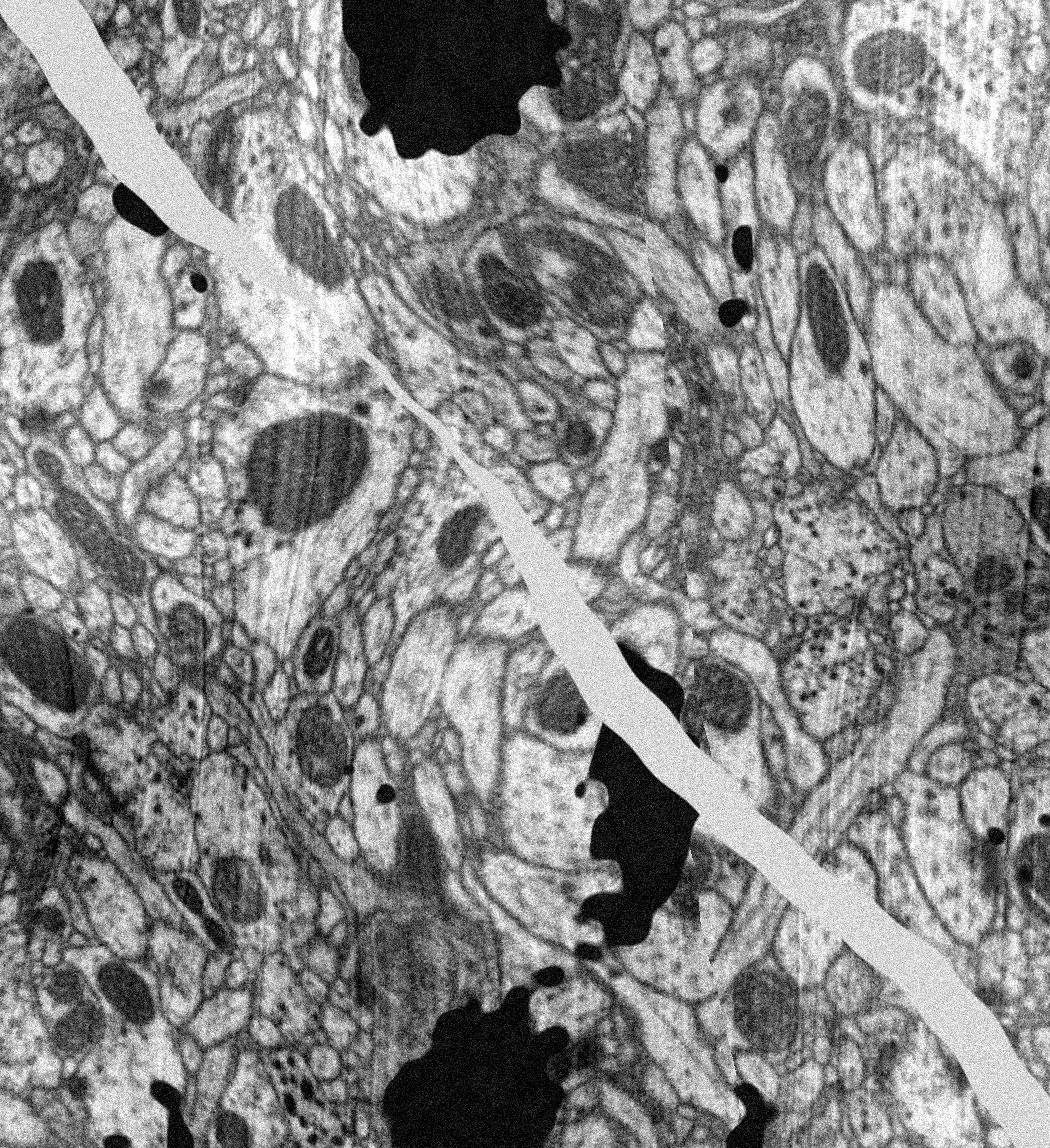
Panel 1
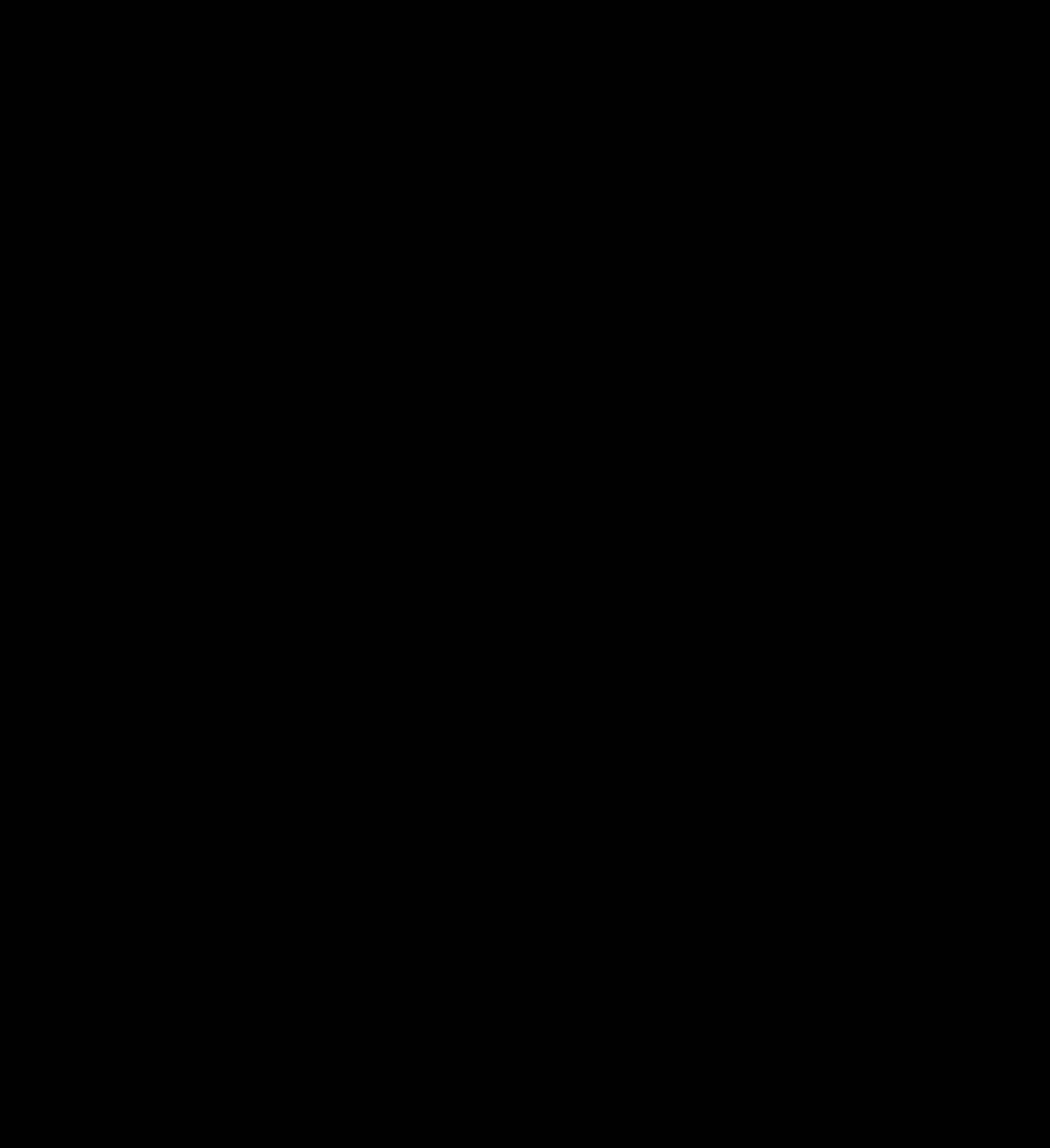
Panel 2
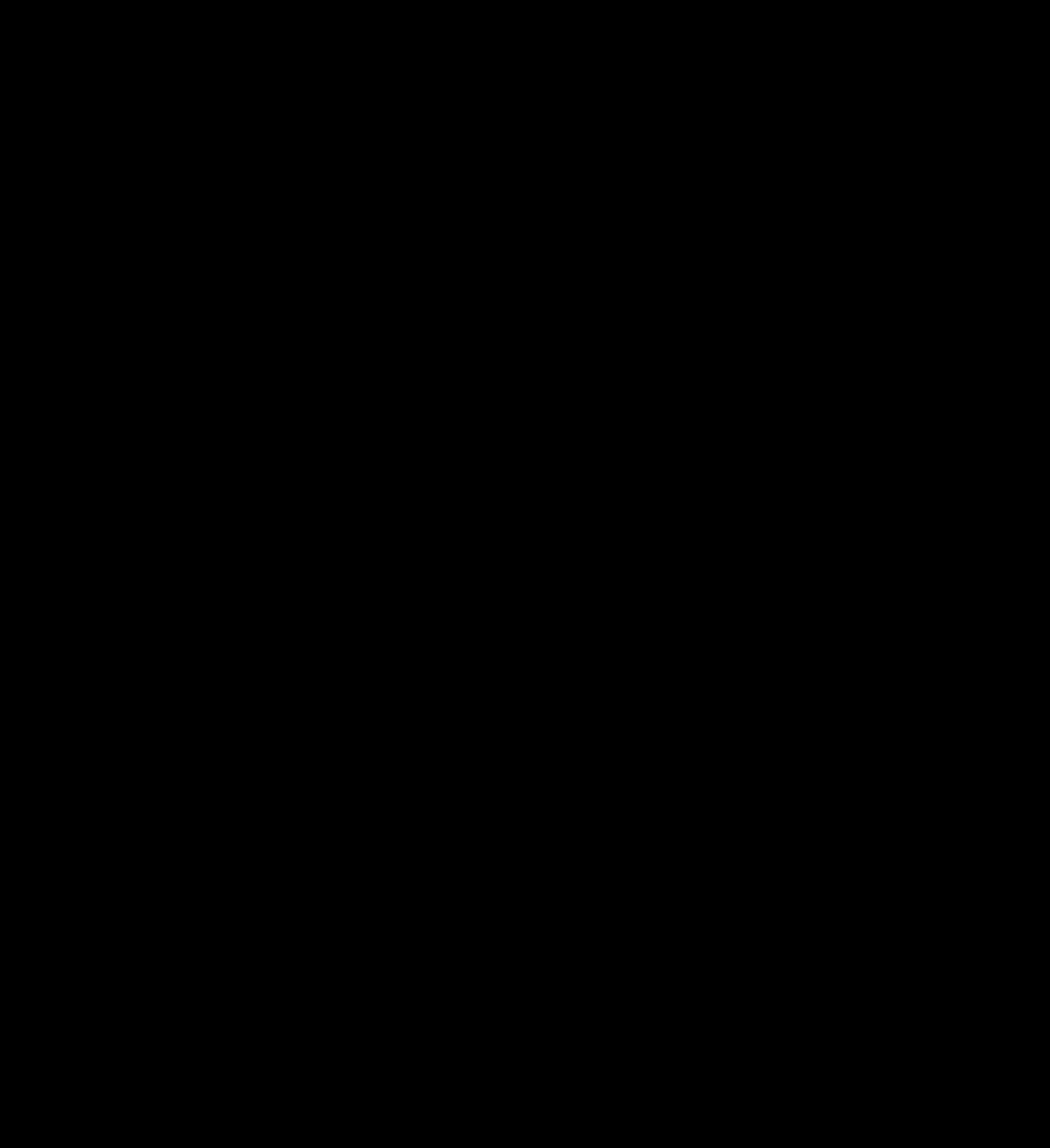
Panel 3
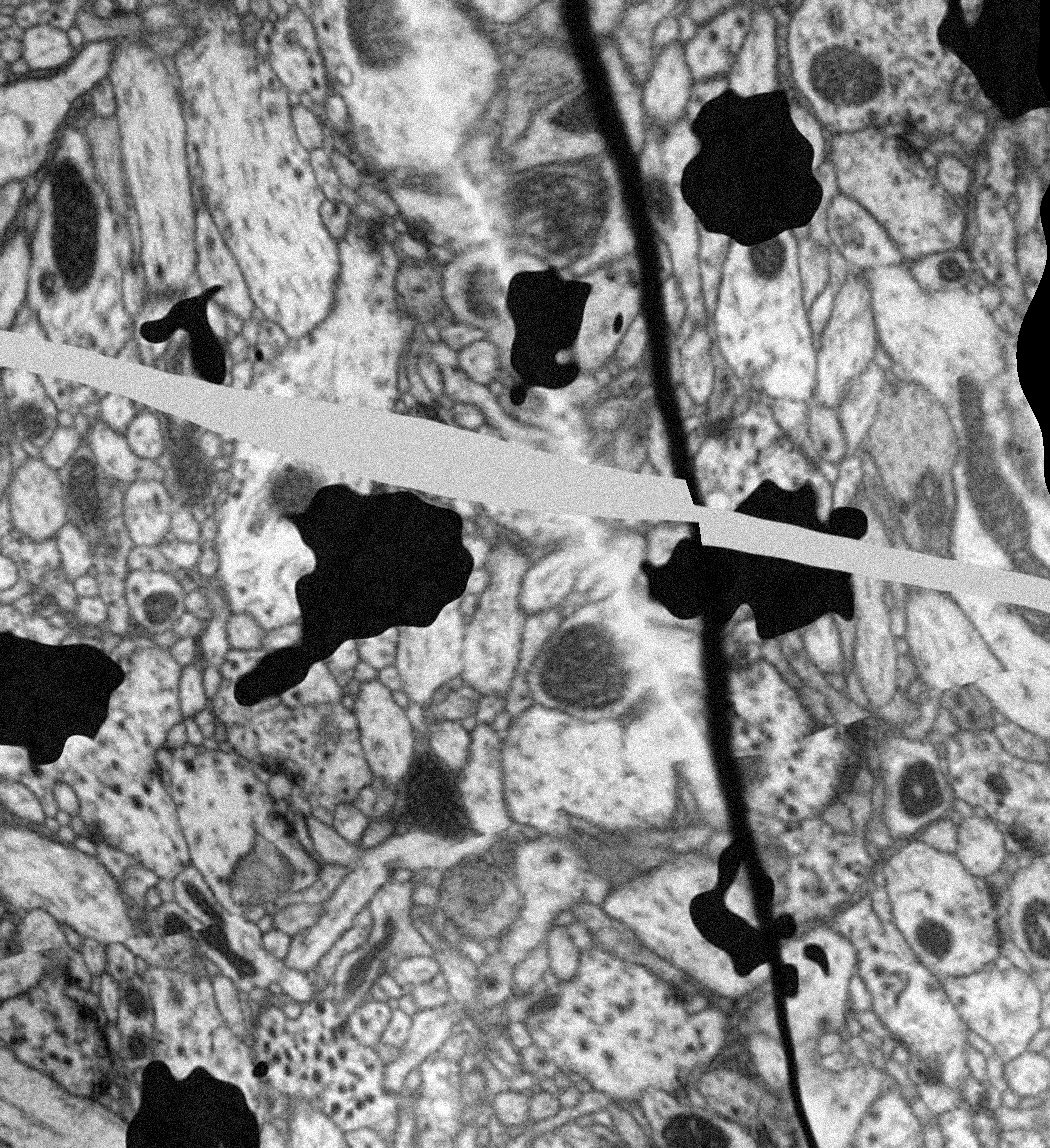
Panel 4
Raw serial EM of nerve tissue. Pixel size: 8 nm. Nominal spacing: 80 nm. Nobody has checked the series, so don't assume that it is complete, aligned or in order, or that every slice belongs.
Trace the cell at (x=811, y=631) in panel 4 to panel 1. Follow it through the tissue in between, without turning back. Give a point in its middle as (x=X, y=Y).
(x=908, y=632)

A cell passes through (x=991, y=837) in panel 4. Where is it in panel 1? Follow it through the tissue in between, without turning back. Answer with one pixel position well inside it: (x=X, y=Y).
(x=984, y=797)

